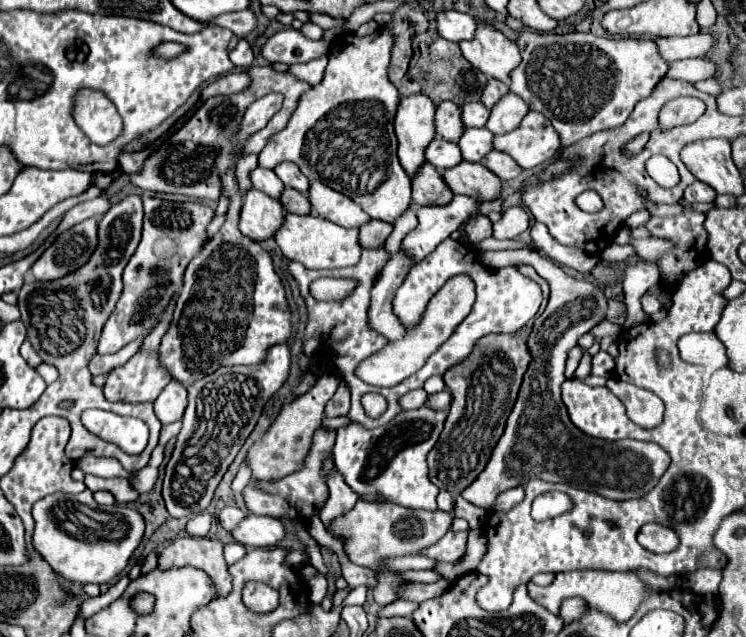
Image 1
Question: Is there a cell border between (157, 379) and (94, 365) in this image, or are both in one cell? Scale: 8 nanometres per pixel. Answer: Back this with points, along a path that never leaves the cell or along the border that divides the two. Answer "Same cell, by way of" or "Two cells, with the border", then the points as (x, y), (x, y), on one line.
Two cells, with the border (107, 376), (107, 374), (111, 370), (114, 370), (119, 366), (123, 366), (123, 364), (126, 364), (134, 356), (134, 353), (138, 353)

